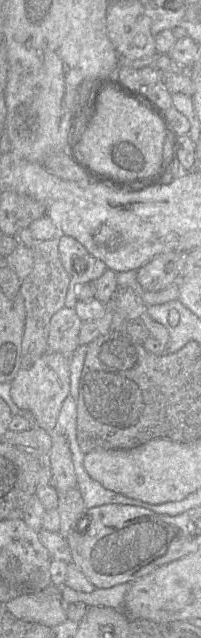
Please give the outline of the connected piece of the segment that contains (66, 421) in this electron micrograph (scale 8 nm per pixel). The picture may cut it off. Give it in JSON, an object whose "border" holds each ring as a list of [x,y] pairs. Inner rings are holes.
{"border":[[[70,394],[63,401],[56,426],[52,432],[62,434],[67,439],[76,476],[81,477],[81,468],[85,468],[84,456],[86,453],[83,453],[78,443],[77,401],[75,401]]]}

